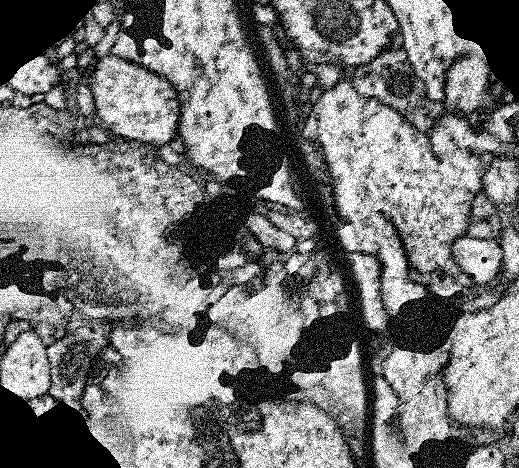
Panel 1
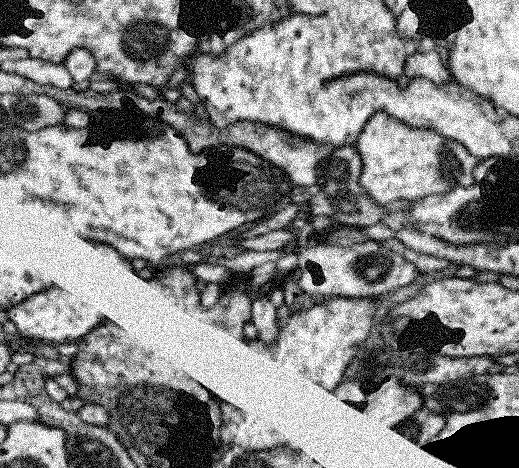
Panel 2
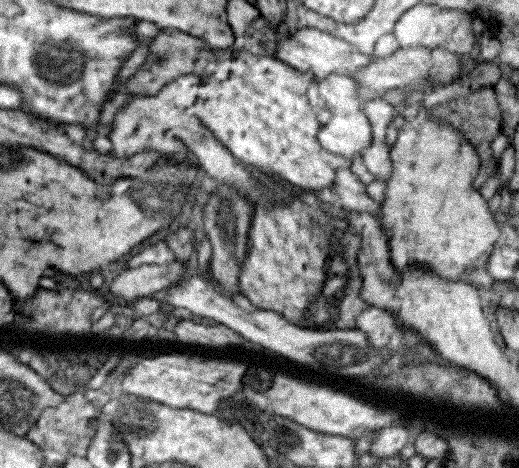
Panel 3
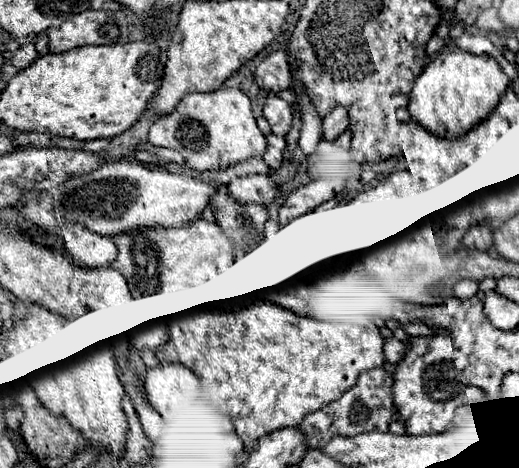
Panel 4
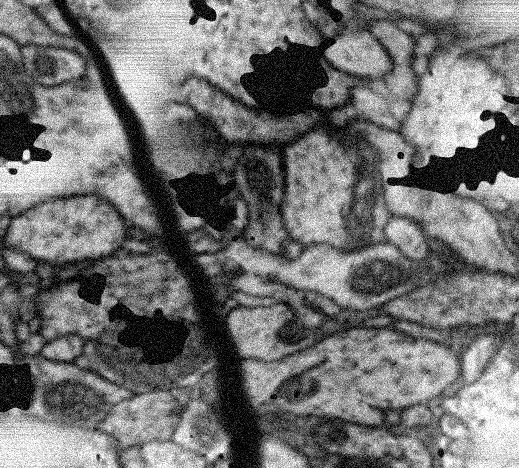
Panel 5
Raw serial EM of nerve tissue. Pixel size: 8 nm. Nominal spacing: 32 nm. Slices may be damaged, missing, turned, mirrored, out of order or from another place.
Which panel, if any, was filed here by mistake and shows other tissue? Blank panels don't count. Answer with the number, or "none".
none

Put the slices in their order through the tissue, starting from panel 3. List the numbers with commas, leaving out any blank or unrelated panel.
3, 5, 4, 1, 2

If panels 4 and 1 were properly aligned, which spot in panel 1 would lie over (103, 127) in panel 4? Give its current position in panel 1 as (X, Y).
(325, 432)

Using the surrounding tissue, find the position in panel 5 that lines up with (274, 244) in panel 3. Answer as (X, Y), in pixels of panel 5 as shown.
(306, 164)

